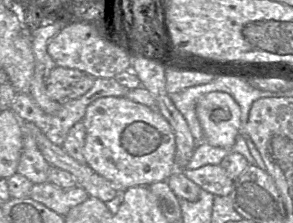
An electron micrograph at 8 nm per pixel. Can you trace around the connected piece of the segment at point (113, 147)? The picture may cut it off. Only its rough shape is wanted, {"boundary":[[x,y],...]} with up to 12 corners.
{"boundary":[[126,97],[87,106],[85,163],[119,193],[167,182],[175,135]]}

